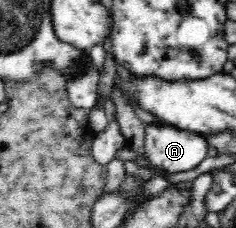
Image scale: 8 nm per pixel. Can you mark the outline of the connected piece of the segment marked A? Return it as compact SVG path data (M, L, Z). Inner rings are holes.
M165 126L146 127L145 157L164 173L188 172L208 155L209 143L198 132Z

